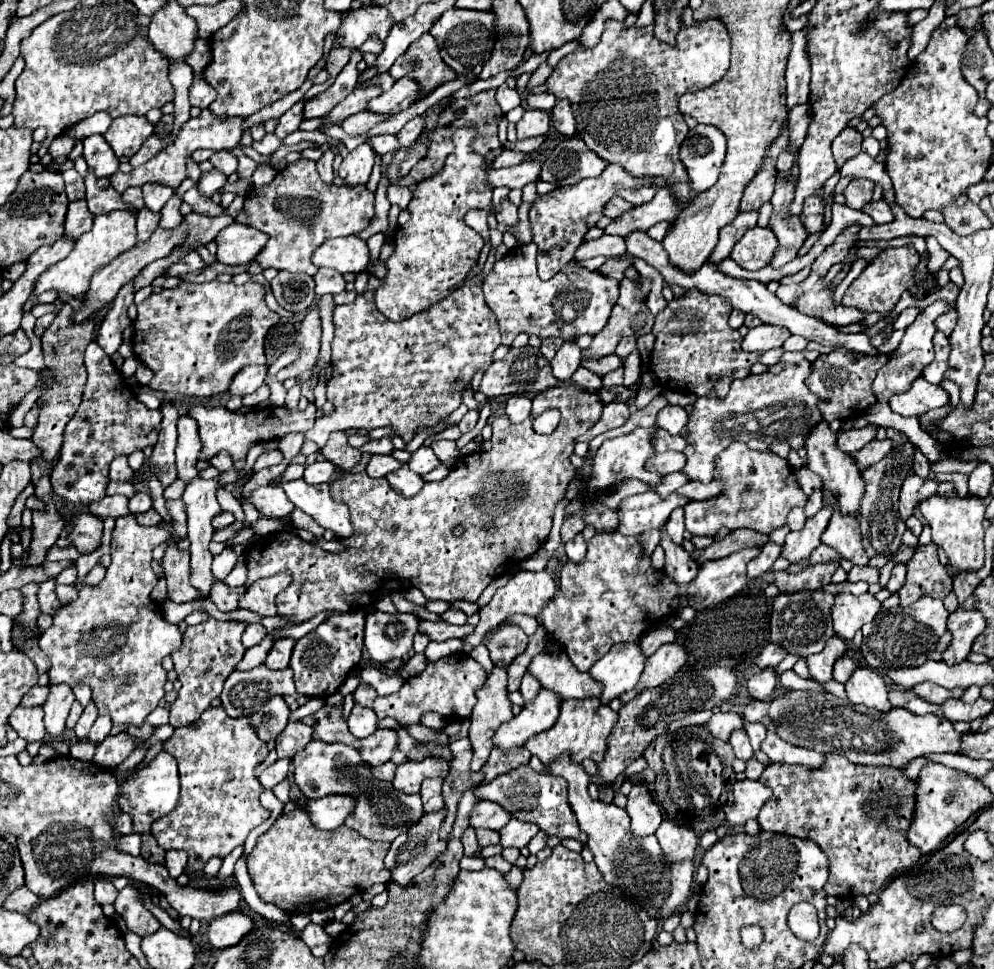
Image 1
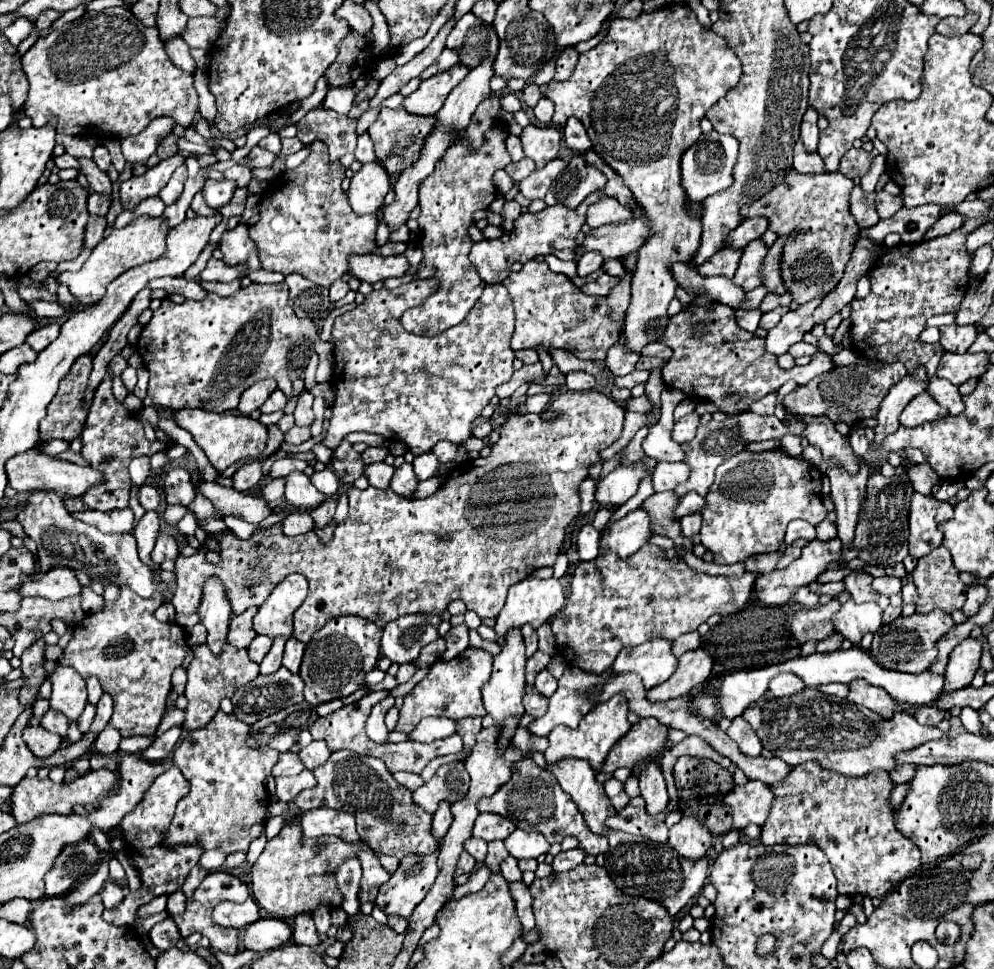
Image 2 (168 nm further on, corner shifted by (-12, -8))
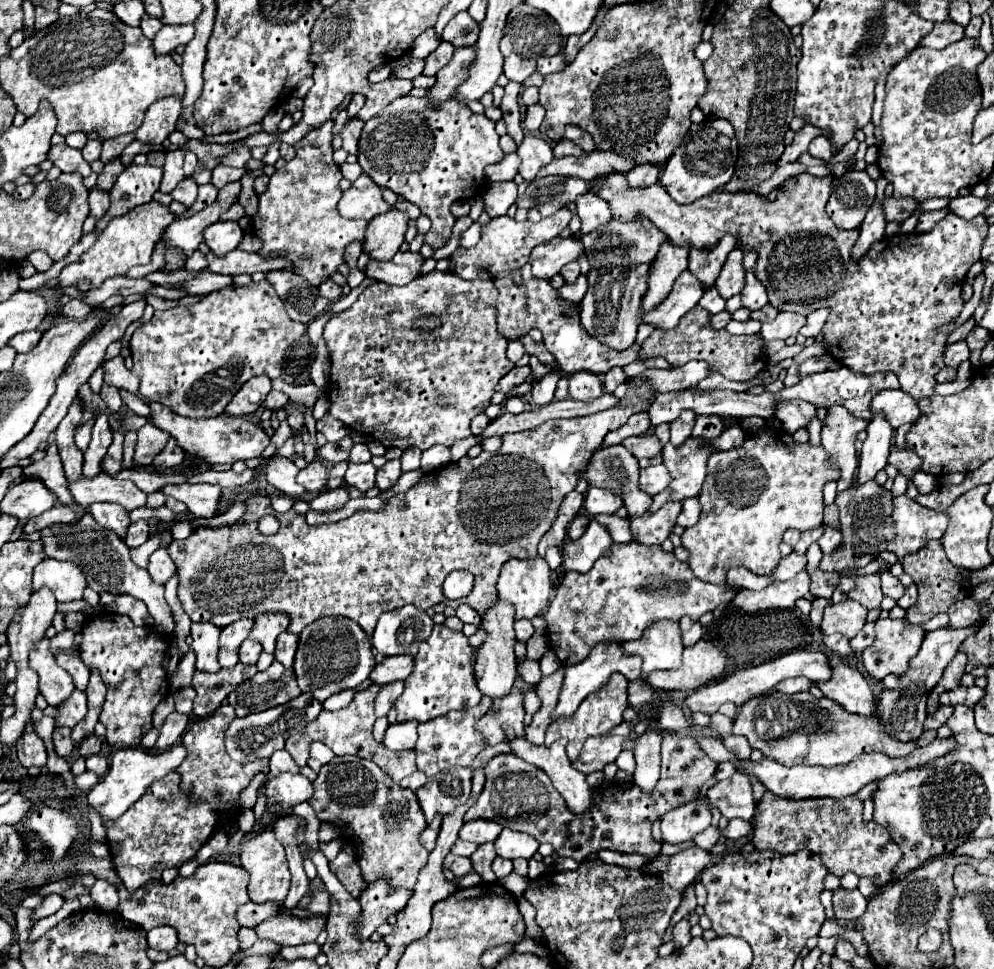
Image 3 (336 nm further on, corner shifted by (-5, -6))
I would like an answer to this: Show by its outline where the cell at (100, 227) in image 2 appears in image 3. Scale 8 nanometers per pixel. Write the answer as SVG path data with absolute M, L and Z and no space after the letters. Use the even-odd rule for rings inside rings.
M96 188L90 190L88 202L90 202L90 214L92 214L96 220L100 220L100 218L106 214L108 206L110 206L108 192L102 192L102 190L96 190Z

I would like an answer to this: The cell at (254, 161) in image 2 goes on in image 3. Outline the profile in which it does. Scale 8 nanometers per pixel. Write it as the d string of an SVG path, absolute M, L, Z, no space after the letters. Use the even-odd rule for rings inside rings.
M238 148L238 150L234 150L232 154L228 154L228 156L224 156L222 158L222 164L226 164L226 166L234 166L234 168L244 168L246 166L246 162L252 158L252 154L250 154L250 150L248 148Z

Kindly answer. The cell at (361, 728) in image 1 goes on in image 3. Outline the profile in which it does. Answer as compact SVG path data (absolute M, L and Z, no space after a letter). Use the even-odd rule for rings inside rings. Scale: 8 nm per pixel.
M392 682L392 684L382 686L382 690L378 692L376 702L374 702L376 718L382 718L388 714L388 710L394 706L394 702L402 694L402 690L404 690L404 682Z

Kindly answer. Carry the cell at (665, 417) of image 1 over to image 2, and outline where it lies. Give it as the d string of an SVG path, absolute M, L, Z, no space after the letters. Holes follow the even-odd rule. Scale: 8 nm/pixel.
M691 412L691 414L683 416L679 422L675 422L673 440L675 440L677 444L683 444L683 442L693 440L697 426L699 426L699 414L697 414L697 412Z

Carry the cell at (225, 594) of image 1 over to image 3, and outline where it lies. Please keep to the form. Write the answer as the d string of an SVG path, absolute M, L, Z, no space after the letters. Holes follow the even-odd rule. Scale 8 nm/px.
M240 618L232 624L228 624L226 628L222 628L220 634L220 666L230 668L238 662L238 648L240 644L248 638L248 632L252 628L252 618Z

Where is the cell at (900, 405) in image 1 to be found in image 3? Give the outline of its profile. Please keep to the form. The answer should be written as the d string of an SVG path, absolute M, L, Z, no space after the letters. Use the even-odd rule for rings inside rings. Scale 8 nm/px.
M884 390L876 394L872 400L872 412L882 410L890 422L892 428L898 428L902 424L912 424L922 416L922 410L918 406L918 400L904 390Z

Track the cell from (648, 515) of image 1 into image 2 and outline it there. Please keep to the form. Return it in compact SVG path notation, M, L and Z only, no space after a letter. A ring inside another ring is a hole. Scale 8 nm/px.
M637 508L621 520L607 522L607 526L601 530L599 556L615 552L619 558L625 560L627 556L631 556L631 552L637 552L643 544L647 544L649 536L649 516Z

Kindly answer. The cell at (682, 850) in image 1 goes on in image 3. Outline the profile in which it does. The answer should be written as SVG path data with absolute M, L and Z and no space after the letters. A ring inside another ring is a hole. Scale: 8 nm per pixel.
M688 802L662 816L662 842L682 844L710 826L710 810L702 802Z

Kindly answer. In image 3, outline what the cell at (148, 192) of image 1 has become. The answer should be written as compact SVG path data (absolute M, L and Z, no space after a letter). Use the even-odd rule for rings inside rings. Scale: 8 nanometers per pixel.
M172 150L166 154L166 164L164 164L164 176L162 176L162 186L160 192L170 194L180 180L184 180L184 170L182 170L182 160L184 160L184 152L182 150Z

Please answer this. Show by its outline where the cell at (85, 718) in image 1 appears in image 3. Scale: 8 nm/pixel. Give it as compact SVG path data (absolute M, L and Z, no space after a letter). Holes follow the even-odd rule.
M96 670L90 674L90 684L88 684L88 708L102 708L104 698L106 698L106 684L100 680Z

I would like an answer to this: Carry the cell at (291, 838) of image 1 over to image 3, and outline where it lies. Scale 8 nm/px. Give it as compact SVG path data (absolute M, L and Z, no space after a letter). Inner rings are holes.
M266 830L262 834L258 834L256 838L248 840L246 844L240 846L240 862L242 868L248 870L250 874L250 882L248 882L248 896L252 902L276 902L276 904L284 904L284 898L288 894L291 880L288 864L284 860L284 848L280 846L280 842L276 840L272 830Z

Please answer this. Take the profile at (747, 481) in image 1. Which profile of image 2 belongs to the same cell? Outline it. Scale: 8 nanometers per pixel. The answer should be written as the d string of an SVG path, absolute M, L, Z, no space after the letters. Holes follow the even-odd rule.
M781 448L759 454L747 450L735 454L715 470L715 482L705 496L701 544L713 554L717 564L735 564L755 554L777 552L791 520L801 518L817 526L827 516L821 498L821 478L823 474L817 466L793 458Z

